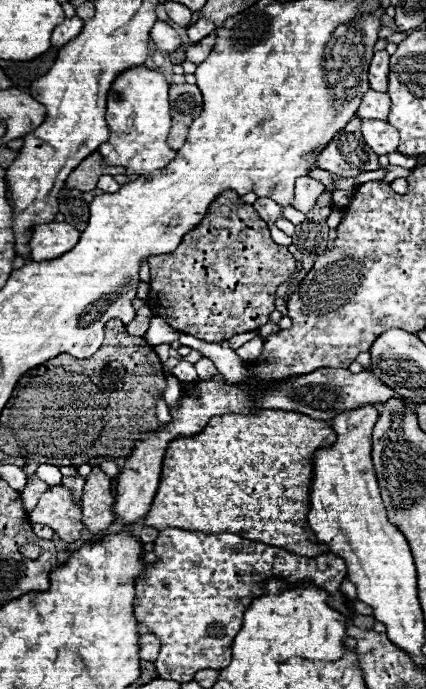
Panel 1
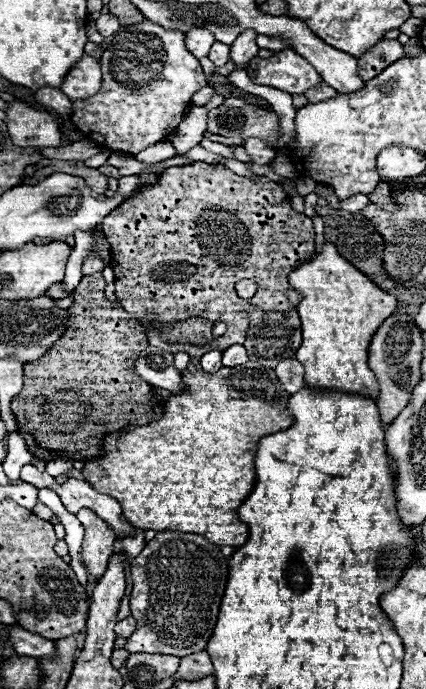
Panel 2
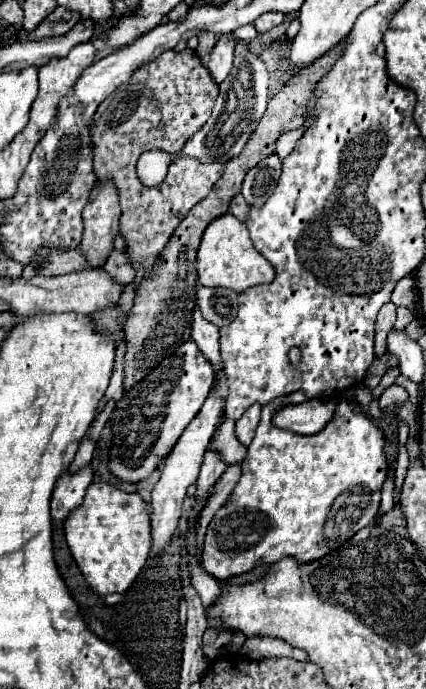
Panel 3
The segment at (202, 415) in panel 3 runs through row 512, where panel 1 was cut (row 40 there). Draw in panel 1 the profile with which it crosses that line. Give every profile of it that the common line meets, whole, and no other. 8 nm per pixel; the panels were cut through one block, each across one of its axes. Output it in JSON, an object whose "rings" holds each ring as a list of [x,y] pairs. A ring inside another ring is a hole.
{"rings":[[[160,20],[154,24],[150,36],[152,36],[152,42],[156,44],[156,48],[160,52],[174,52],[182,44],[178,32],[172,26],[168,26],[166,22],[160,22]]]}

